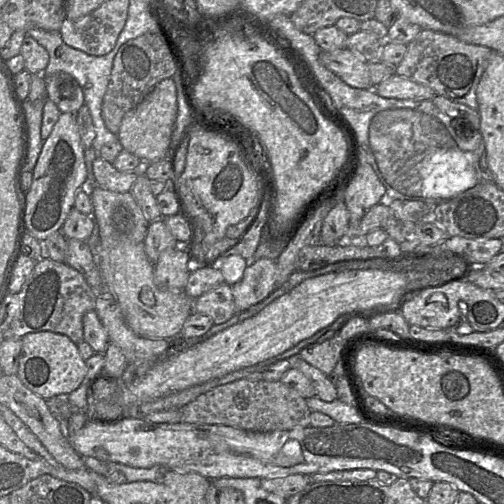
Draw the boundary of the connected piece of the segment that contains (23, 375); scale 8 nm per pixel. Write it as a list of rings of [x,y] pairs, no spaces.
[[[50,331],[29,333],[22,338],[22,350],[17,376],[33,393],[45,400],[69,395],[85,380],[87,366],[80,355],[78,345],[69,337]]]

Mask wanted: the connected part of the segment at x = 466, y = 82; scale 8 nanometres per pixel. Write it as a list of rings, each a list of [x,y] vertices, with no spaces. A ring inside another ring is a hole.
[[[422,30],[407,45],[403,60],[395,67],[395,75],[425,85],[438,96],[478,111],[477,87],[495,52],[485,46],[469,44],[449,34]]]

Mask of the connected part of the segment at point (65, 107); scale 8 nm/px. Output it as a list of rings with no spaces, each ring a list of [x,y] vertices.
[[[58,72],[45,77],[47,98],[54,102],[61,113],[76,113],[84,105],[84,94],[71,75]]]

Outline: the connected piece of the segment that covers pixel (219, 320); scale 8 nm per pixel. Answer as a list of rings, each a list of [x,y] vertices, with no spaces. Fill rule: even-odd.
[[[223,283],[193,302],[194,312],[207,315],[214,324],[222,324],[237,314],[231,286]]]

